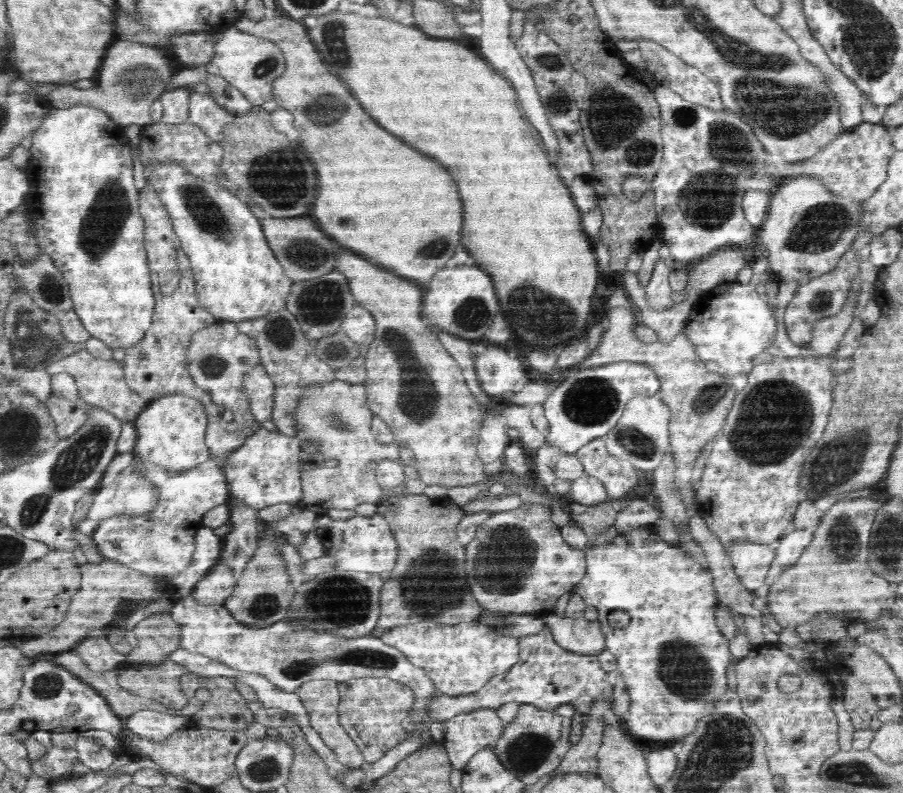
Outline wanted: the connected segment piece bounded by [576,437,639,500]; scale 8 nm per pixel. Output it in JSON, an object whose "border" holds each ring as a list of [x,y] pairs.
{"border":[[[604,437],[594,438],[577,450],[585,475],[596,478],[606,487],[608,500],[626,498],[626,494],[639,484],[638,472],[630,462],[612,456]]]}

